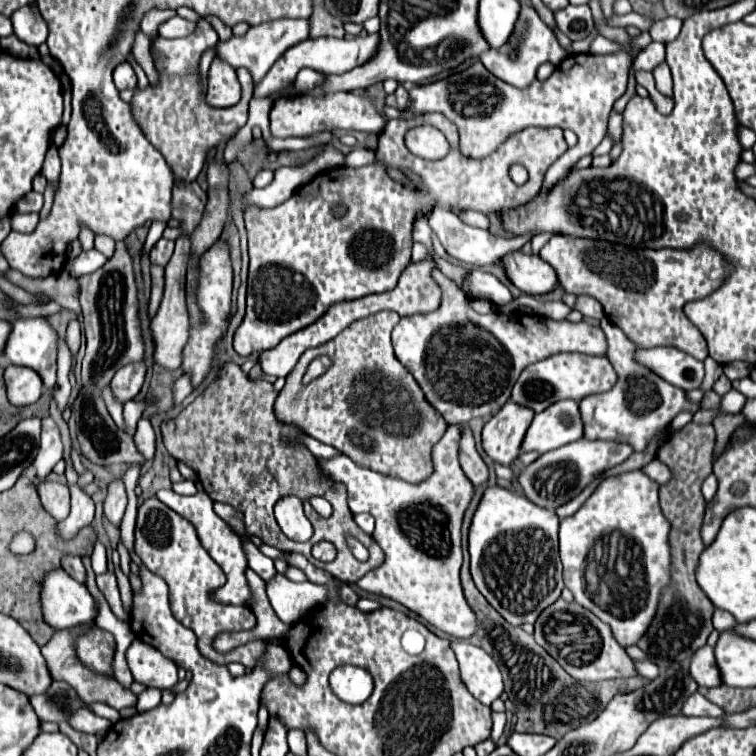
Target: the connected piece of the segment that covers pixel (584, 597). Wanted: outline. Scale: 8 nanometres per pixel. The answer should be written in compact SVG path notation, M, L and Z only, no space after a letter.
M631 470L605 478L587 502L559 526L559 556L563 562L565 586L573 592L575 602L591 610L601 622L611 626L613 638L619 646L637 646L641 634L653 622L661 594L671 582L671 546L669 546L669 520L659 506L659 484L643 470Z

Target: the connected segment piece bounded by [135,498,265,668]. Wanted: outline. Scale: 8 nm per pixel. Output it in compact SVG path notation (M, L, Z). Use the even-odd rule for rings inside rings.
M157 498L143 500L139 506L137 526L135 526L135 554L151 572L155 572L167 582L173 616L183 626L191 628L197 634L197 640L199 640L197 644L201 654L205 654L205 658L217 664L241 662L247 668L253 668L255 662L259 662L259 658L265 654L265 644L261 640L247 642L245 648L233 648L231 652L225 652L225 654L213 648L213 640L221 632L251 630L255 626L255 616L251 608L227 606L213 600L213 592L225 584L225 574L221 566L201 546L197 532L189 520L173 512L169 506L165 506Z

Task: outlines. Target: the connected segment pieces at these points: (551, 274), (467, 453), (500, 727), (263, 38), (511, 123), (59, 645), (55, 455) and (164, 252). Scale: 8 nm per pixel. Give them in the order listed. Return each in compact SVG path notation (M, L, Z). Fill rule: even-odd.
M511 252L501 262L505 264L505 272L509 280L521 292L537 296L537 294L549 294L559 286L559 278L555 270L539 256Z
M465 424L463 426L463 436L461 436L461 450L459 450L459 460L461 460L461 468L465 470L467 478L475 484L475 486L481 486L487 482L489 478L489 468L487 464L483 462L483 458L479 456L477 448L475 448L475 442L473 442L473 434L471 434L471 428Z
M493 712L493 732L491 732L491 740L493 742L499 742L503 730L505 730L505 714L499 714L499 712Z
M281 18L277 22L265 22L259 26L251 26L247 34L243 36L231 36L225 42L217 42L215 56L223 62L227 62L233 68L247 68L253 74L255 84L267 74L267 70L275 64L283 52L299 42L303 42L309 36L309 20L291 20L291 18Z
M625 52L613 54L569 54L555 72L545 80L535 80L527 88L515 88L499 78L495 78L485 66L477 60L467 70L457 72L445 80L415 86L411 96L413 112L441 112L449 120L453 120L459 128L461 142L459 152L469 158L485 158L491 154L509 134L515 134L527 126L559 126L569 128L579 136L577 146L551 164L545 174L545 182L541 190L549 190L555 186L581 158L592 154L597 144L605 136L607 118L617 98L621 98L627 90L627 72L629 72L629 56ZM493 94L497 94L497 102L493 104Z
M71 628L71 630L59 630L59 632L53 636L53 640L49 640L49 644L45 644L45 646L41 648L41 654L43 654L43 658L45 658L47 666L49 666L51 678L53 678L53 680L65 680L65 682L69 682L69 684L79 692L79 696L85 698L85 704L105 702L105 704L109 704L109 706L115 708L115 710L121 710L121 708L127 708L127 706L135 706L137 696L135 696L131 690L125 690L125 688L123 688L119 682L115 682L115 680L109 680L109 678L105 678L105 676L93 674L91 670L87 670L87 668L77 660L75 652L73 652L73 638L75 638L73 628Z
M47 416L43 418L43 432L41 432L41 448L37 458L33 460L37 468L37 478L45 478L53 466L63 458L63 440L61 440L61 430L57 422Z
M161 238L153 250L151 250L151 264L157 264L157 266L167 266L167 262L171 260L171 254L173 254L173 240L165 240Z

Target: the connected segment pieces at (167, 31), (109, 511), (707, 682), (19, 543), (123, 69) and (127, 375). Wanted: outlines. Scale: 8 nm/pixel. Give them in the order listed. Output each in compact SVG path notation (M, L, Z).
M173 16L173 18L167 20L165 24L161 24L159 36L163 36L163 38L181 38L181 36L193 34L195 28L197 28L195 22L189 22L189 20L183 20L183 18L179 18L179 16Z
M123 482L109 484L109 494L105 498L105 516L107 516L107 520L111 524L119 526L121 518L125 514L125 506L127 506L127 494L125 494Z
M703 646L703 648L699 648L695 652L689 670L691 670L691 676L695 678L695 682L699 686L705 686L705 688L723 686L719 670L717 670L717 662L713 658L713 648L711 646Z
M17 534L15 538L13 538L13 548L11 548L11 552L15 552L15 554L21 554L21 552L31 552L33 550L33 538L29 536L29 534Z
M123 62L123 64L119 64L115 68L113 80L115 80L117 90L127 90L127 88L135 88L137 86L137 76L135 76L135 72L133 72L129 62Z
M143 360L117 370L117 374L111 380L111 388L119 402L125 404L127 400L133 400L139 394L145 380L145 372L147 372L147 366Z

